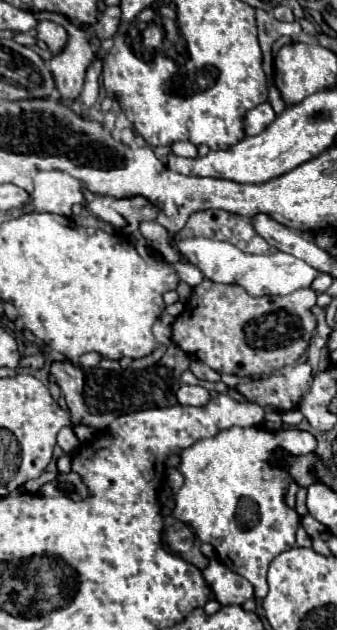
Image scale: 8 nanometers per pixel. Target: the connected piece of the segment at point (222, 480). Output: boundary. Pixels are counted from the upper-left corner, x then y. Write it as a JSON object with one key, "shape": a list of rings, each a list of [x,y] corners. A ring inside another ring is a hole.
{"shape":[[[228,427],[214,437],[196,441],[180,453],[180,473],[184,477],[184,485],[176,495],[172,517],[180,523],[190,525],[202,543],[212,545],[222,563],[228,565],[228,569],[232,569],[234,573],[240,573],[240,577],[244,577],[254,587],[256,599],[262,599],[268,593],[264,575],[270,561],[284,549],[294,547],[296,532],[300,526],[301,517],[284,503],[284,493],[290,483],[286,469],[270,467],[270,459],[278,447],[282,447],[290,455],[308,455],[316,449],[316,441],[310,433],[296,429],[266,431],[264,427]]]}

